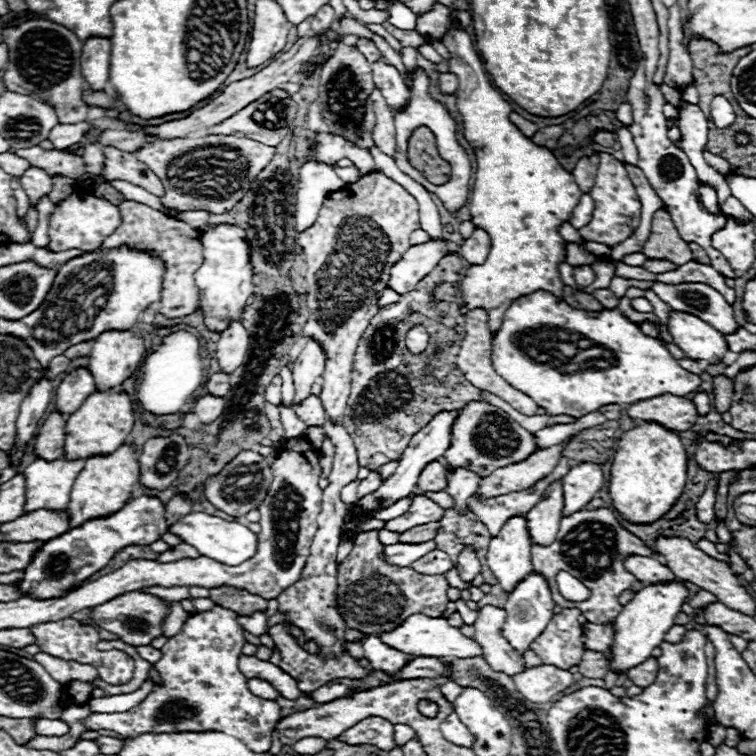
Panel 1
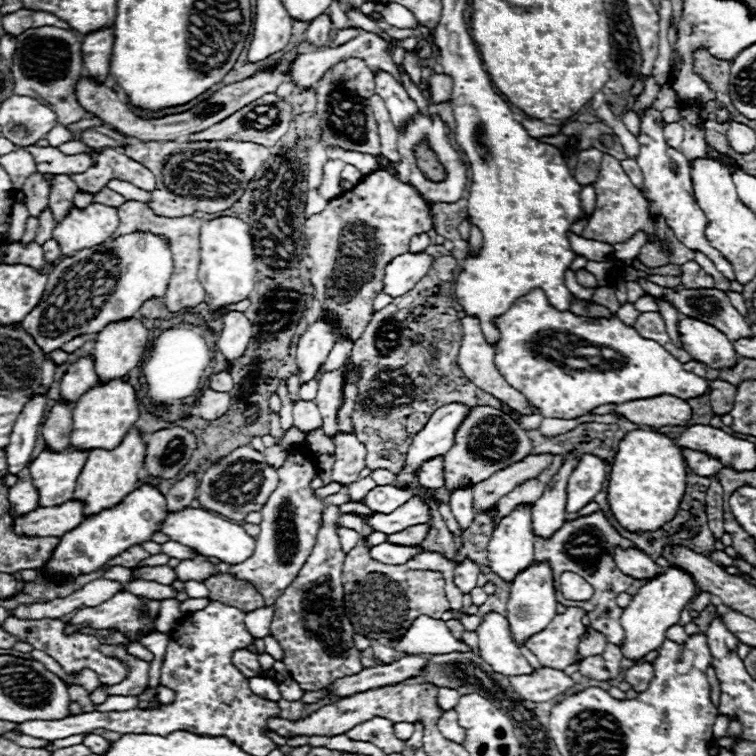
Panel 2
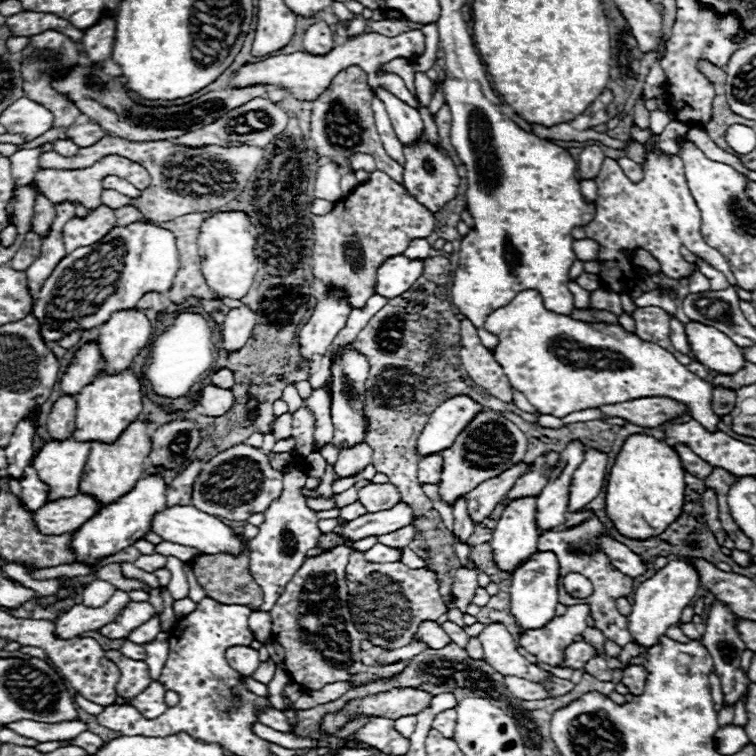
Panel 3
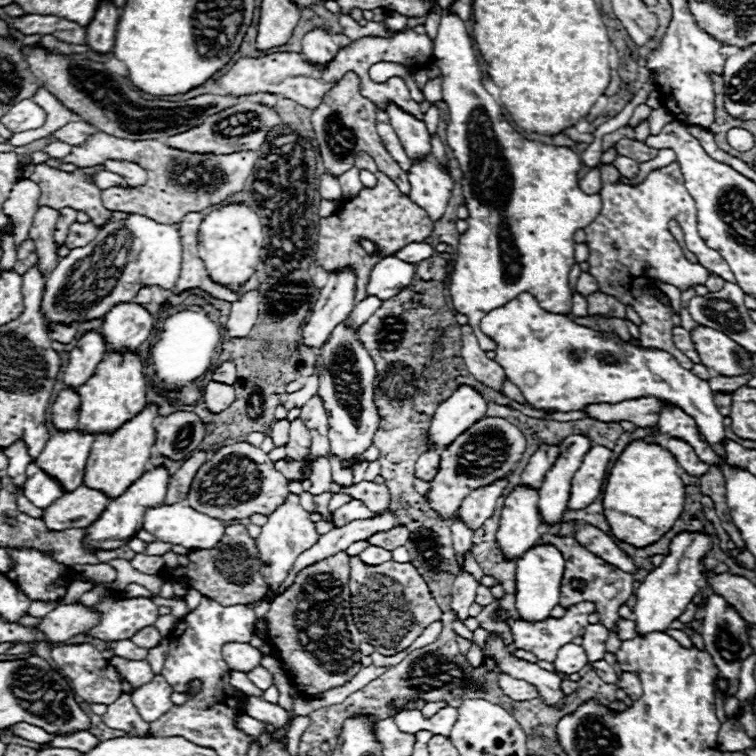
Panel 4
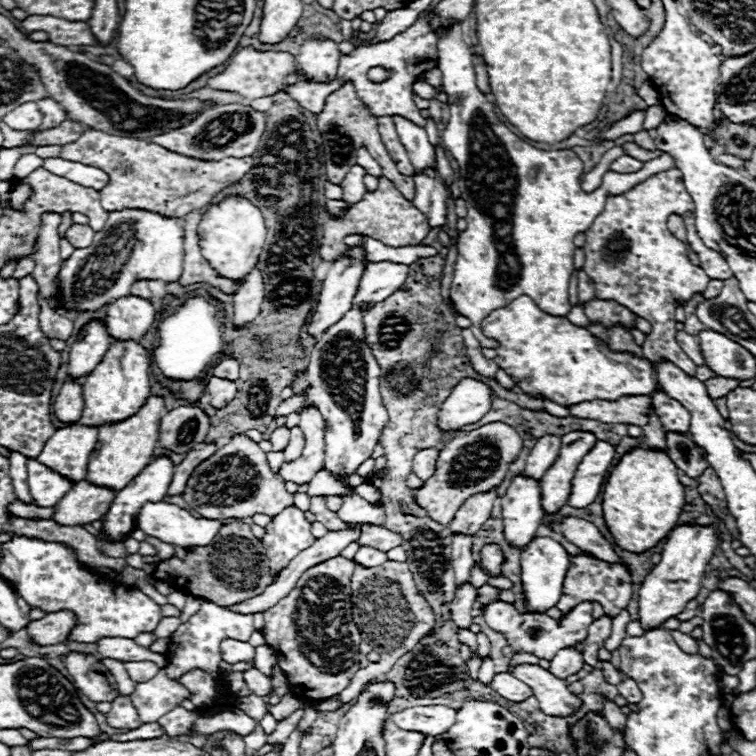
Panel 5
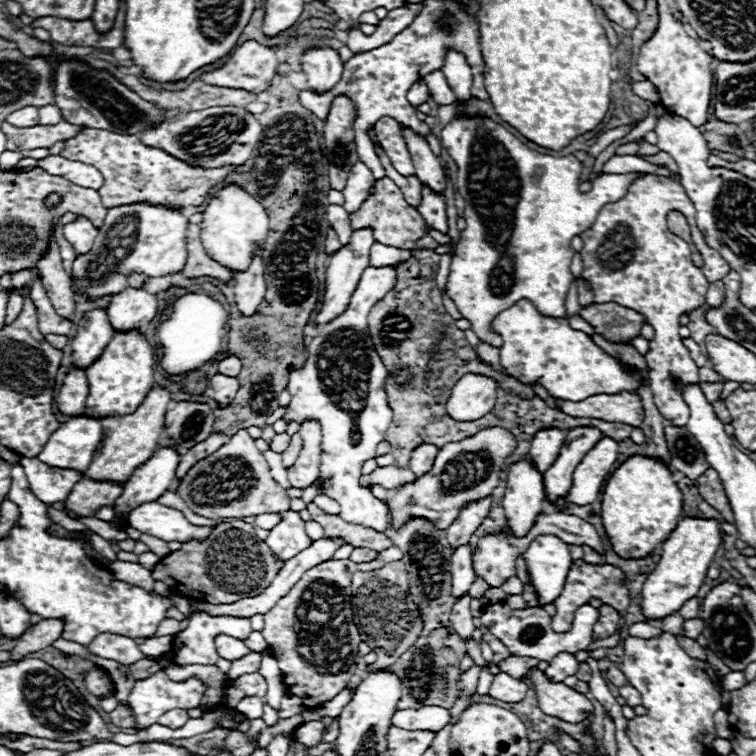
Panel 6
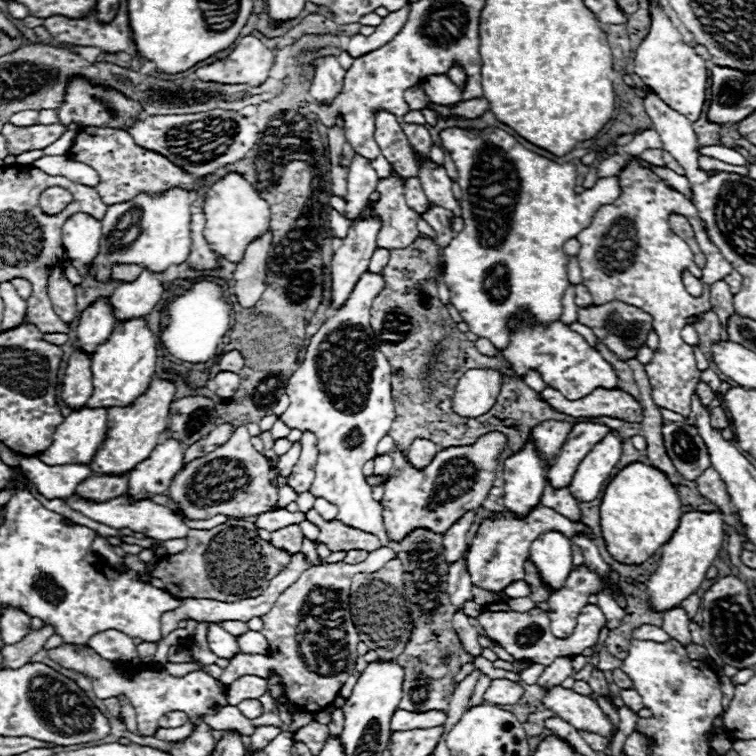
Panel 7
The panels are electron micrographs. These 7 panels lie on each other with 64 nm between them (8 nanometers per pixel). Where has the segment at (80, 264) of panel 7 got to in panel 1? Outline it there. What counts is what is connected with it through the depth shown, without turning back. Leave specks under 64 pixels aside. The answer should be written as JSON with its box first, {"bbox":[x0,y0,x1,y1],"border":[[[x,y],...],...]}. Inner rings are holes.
{"bbox":[50,190,120,252],"border":[[[78,190],[64,200],[64,204],[60,208],[54,210],[54,214],[50,216],[50,250],[54,252],[62,252],[62,250],[96,250],[116,228],[120,226],[120,210],[114,204],[108,204],[102,198],[96,198],[94,194],[90,194],[90,198],[80,200]]]}

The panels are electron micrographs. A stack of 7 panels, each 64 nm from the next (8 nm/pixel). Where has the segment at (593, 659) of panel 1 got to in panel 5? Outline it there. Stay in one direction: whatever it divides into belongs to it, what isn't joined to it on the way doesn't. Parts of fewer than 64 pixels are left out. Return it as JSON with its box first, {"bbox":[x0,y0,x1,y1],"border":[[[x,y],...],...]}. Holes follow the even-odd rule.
{"bbox":[602,662,624,686],"border":[[[604,662],[604,664],[602,664],[602,672],[604,672],[606,682],[610,682],[610,684],[614,684],[614,686],[624,680],[624,674],[620,674],[620,670],[616,670],[610,662]]]}

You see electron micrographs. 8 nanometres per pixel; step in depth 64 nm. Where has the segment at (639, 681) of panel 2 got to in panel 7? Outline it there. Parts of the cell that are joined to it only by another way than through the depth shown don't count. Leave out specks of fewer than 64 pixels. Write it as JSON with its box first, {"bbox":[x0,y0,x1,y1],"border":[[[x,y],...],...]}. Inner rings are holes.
{"bbox":[620,688,644,714],"border":[[[634,688],[622,690],[622,692],[620,692],[620,698],[624,700],[624,706],[626,706],[626,708],[630,708],[634,714],[638,714],[638,712],[644,708],[642,698],[640,698],[640,694],[638,694]]]}

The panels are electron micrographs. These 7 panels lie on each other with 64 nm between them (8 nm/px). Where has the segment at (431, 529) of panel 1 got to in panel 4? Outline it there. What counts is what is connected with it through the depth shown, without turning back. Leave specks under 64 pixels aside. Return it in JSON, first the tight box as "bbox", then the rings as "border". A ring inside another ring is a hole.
{"bbox":[366,528,408,550],"border":[[[392,528],[386,532],[376,532],[370,538],[366,538],[372,546],[380,546],[384,550],[392,550],[398,546],[404,546],[408,542],[408,530],[406,528]]]}

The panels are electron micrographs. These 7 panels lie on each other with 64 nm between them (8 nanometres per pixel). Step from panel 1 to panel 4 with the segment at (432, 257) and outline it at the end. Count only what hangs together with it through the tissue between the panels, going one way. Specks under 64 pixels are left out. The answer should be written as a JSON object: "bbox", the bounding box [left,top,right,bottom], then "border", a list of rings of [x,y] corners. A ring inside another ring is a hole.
{"bbox":[366,256,414,300],"border":[[[388,256],[372,268],[370,280],[366,286],[366,296],[388,300],[398,292],[402,292],[412,282],[412,276],[414,276],[414,264]]]}

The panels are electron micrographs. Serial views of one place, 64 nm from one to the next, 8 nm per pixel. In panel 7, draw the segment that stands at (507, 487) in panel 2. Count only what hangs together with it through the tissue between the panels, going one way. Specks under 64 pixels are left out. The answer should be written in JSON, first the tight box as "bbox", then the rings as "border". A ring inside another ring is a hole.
{"bbox":[442,510,476,564],"border":[[[476,510],[464,514],[456,524],[452,524],[452,528],[448,528],[448,532],[442,536],[442,546],[444,546],[444,558],[448,564],[454,564],[462,552],[468,548],[468,540],[466,540],[466,534],[468,534],[468,528],[472,526],[474,522],[474,514]]]}

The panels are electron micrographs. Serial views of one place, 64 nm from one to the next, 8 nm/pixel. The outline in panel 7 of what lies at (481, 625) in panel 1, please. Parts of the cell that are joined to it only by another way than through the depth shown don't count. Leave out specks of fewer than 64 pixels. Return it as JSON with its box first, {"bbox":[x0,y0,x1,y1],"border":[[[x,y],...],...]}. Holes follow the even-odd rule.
{"bbox":[544,686,618,738],"border":[[[562,686],[548,690],[544,696],[544,706],[554,710],[560,718],[578,730],[588,730],[604,738],[614,738],[618,732],[618,728],[614,728],[594,698],[576,694],[574,690]]]}

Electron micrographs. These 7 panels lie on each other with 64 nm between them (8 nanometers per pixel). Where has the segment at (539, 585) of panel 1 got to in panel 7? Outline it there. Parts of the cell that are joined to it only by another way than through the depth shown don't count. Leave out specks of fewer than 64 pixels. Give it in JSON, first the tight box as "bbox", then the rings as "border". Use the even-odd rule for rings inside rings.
{"bbox":[530,532,572,590],"border":[[[544,532],[532,542],[530,560],[536,564],[542,580],[560,590],[572,572],[572,542],[560,532]]]}

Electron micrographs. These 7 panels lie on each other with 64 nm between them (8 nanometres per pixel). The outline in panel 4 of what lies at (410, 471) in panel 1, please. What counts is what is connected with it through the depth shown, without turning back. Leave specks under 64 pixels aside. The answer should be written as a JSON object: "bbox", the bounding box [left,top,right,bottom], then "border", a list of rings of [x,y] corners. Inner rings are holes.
{"bbox":[428,386,488,446],"border":[[[460,386],[448,400],[444,400],[430,424],[428,438],[434,446],[446,446],[456,436],[460,436],[466,428],[476,424],[486,414],[488,402],[484,396],[472,386]]]}

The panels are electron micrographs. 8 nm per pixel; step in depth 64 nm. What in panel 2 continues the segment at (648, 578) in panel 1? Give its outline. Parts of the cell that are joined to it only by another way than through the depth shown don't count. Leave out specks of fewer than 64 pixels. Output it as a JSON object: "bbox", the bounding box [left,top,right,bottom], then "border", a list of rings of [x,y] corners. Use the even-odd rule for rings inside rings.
{"bbox":[612,548,664,580],"border":[[[614,548],[612,552],[614,562],[618,564],[618,568],[632,576],[634,580],[642,580],[642,578],[654,578],[658,576],[664,568],[660,568],[656,562],[652,562],[648,556],[644,556],[642,552],[634,550],[634,548]]]}

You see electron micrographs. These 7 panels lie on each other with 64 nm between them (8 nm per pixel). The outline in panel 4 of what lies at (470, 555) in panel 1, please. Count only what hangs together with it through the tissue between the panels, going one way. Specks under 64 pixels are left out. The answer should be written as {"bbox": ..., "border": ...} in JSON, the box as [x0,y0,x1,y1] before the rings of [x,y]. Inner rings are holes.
{"bbox":[452,572,478,622],"border":[[[460,572],[456,576],[456,580],[454,580],[454,588],[452,588],[452,612],[462,622],[466,618],[470,618],[468,616],[468,608],[474,604],[476,588],[478,588],[478,582],[468,572]]]}

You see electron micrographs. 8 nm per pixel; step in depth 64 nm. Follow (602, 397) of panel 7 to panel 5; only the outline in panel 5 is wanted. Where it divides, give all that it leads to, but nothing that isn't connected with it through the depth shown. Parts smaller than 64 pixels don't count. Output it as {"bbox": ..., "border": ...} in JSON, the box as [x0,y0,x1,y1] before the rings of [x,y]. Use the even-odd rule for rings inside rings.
{"bbox":[568,396,652,426],"border":[[[620,396],[618,400],[590,400],[584,404],[572,404],[568,410],[576,418],[644,426],[648,424],[650,404],[652,400],[648,396]]]}

